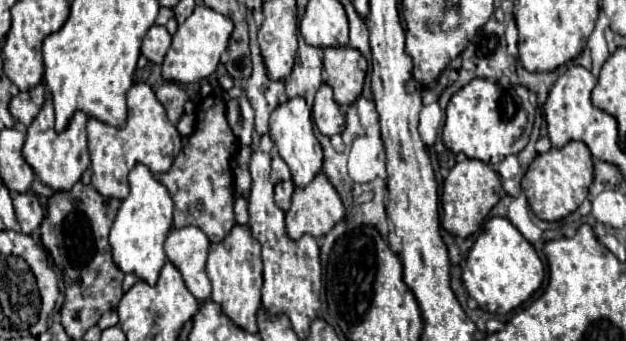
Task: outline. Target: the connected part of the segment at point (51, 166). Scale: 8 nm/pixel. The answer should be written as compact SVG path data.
M46 96L46 102L40 110L40 114L34 118L34 122L28 126L26 142L24 142L24 158L32 166L36 178L50 186L54 192L56 190L70 190L84 174L84 170L90 166L90 156L86 148L86 114L76 112L74 118L70 120L68 128L58 134L54 130L54 108L52 108L52 98Z

